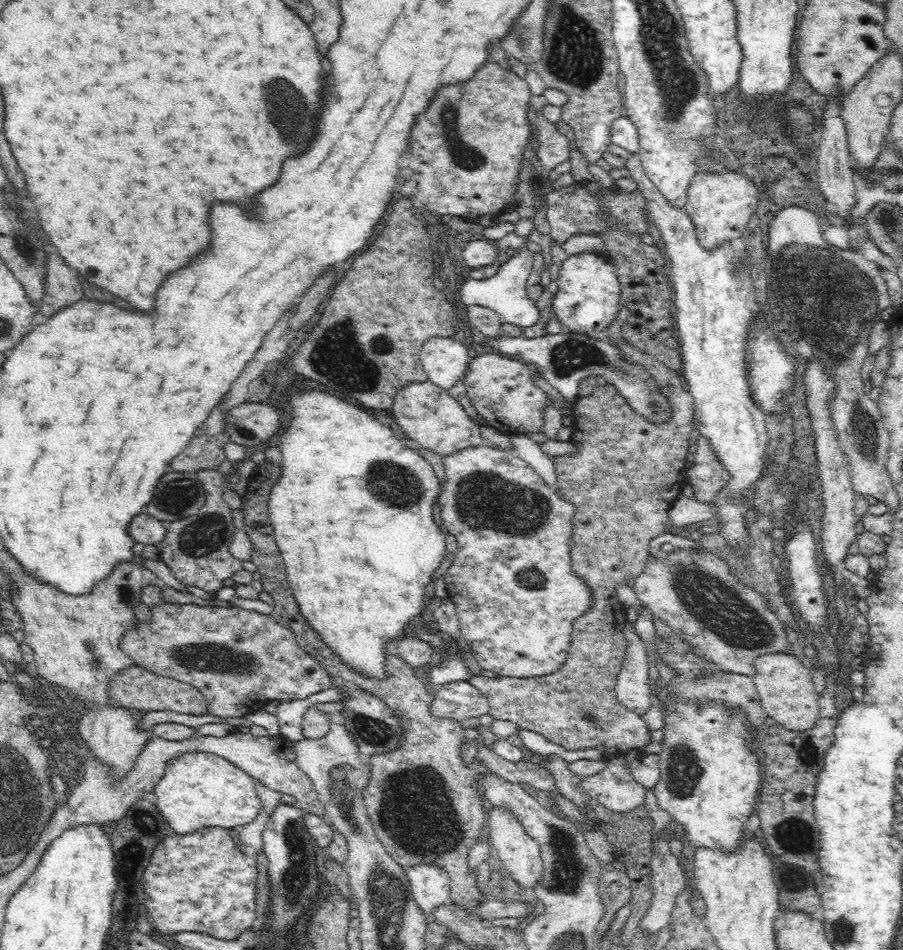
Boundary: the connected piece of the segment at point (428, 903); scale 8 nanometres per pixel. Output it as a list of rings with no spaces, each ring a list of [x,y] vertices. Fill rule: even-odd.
[[[419,864],[405,867],[409,893],[424,917],[440,904],[446,903],[450,894],[450,877],[442,867],[432,864]]]

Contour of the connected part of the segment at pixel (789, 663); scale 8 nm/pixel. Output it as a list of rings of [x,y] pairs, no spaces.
[[[772,653],[756,656],[752,660],[754,674],[751,679],[759,699],[760,707],[770,718],[774,718],[786,730],[798,731],[812,728],[820,713],[817,693],[812,683],[812,674],[802,661],[790,653]]]

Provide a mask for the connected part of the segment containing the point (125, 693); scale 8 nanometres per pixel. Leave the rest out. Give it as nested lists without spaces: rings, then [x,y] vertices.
[[[140,666],[128,667],[110,683],[111,704],[140,711],[172,710],[180,714],[203,715],[208,712],[206,698],[191,684],[150,672]]]

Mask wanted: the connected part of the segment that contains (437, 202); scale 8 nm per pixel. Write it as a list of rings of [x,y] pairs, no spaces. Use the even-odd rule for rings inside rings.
[[[486,62],[468,82],[444,86],[428,110],[416,116],[412,126],[412,142],[408,150],[408,168],[414,172],[417,188],[410,198],[428,211],[454,217],[479,218],[502,212],[502,206],[512,200],[514,186],[524,166],[524,148],[531,140],[528,111],[531,106],[531,91],[527,82],[519,78],[510,68]]]

